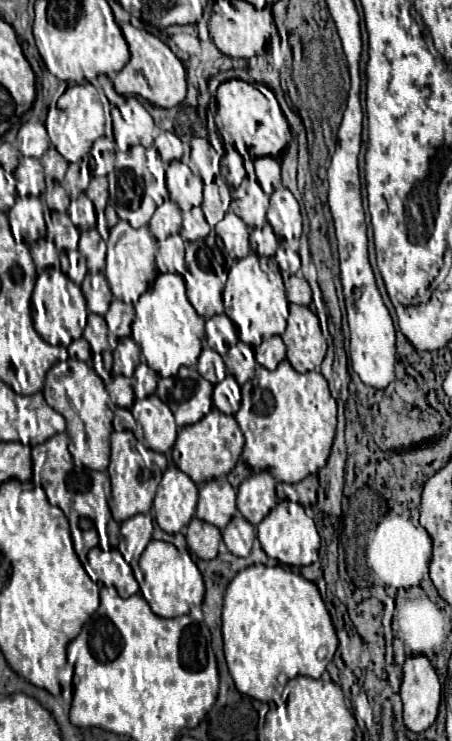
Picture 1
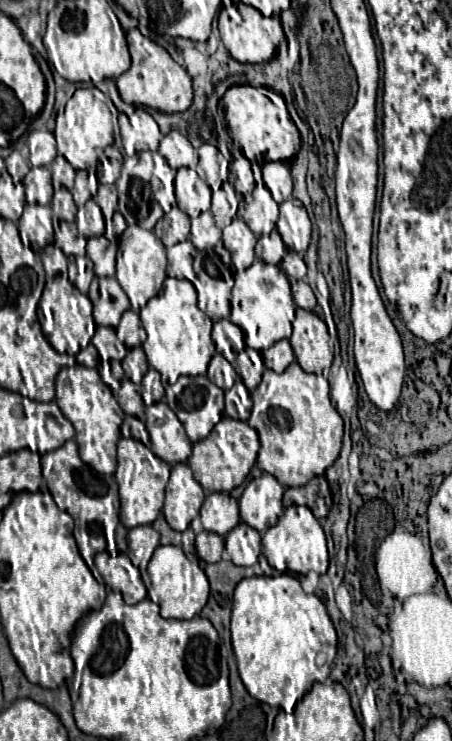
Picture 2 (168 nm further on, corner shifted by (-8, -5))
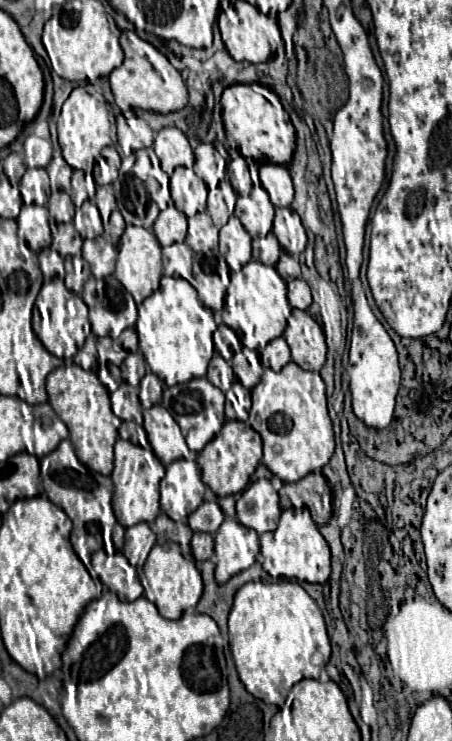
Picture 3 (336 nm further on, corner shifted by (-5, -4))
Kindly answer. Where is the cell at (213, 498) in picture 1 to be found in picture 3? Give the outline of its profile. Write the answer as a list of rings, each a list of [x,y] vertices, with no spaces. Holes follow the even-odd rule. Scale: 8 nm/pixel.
[[[203,502],[187,520],[187,524],[191,526],[191,530],[195,532],[209,532],[215,534],[217,528],[223,524],[225,514],[219,508],[217,502]]]

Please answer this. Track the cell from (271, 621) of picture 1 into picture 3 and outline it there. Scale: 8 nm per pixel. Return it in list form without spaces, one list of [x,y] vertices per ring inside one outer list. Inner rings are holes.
[[[255,580],[243,584],[235,594],[235,602],[229,614],[228,630],[231,654],[247,692],[263,700],[265,704],[275,704],[277,712],[284,706],[284,714],[291,714],[289,703],[292,703],[293,699],[287,699],[291,688],[303,678],[319,678],[319,672],[323,670],[323,666],[331,656],[331,644],[325,630],[323,614],[317,602],[297,582]]]

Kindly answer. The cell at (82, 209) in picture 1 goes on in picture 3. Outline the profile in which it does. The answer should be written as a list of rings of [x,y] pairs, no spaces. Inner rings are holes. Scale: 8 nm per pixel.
[[[86,200],[75,211],[73,224],[76,231],[83,239],[93,239],[103,233],[102,219],[98,208],[94,203]]]

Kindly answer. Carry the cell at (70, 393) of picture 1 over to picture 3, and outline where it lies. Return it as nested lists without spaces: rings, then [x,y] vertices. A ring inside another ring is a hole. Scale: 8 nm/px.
[[[65,364],[61,368],[55,368],[47,376],[47,394],[49,394],[49,404],[69,428],[71,434],[69,438],[73,442],[77,458],[87,468],[93,468],[95,472],[109,476],[113,470],[113,446],[119,438],[117,430],[122,421],[113,414],[109,392],[99,382],[97,374],[91,370],[83,370],[77,364]]]

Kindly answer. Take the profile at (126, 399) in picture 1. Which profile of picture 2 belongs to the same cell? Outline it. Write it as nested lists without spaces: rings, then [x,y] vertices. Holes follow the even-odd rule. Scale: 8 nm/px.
[[[123,380],[117,395],[117,400],[126,415],[143,419],[145,404],[134,383],[130,380]]]

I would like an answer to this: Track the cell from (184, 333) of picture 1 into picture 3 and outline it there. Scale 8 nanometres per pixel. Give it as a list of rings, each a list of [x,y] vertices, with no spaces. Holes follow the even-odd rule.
[[[163,276],[159,290],[143,300],[135,324],[139,334],[139,350],[143,352],[146,364],[167,386],[205,376],[213,356],[211,336],[215,328],[217,324],[213,320],[213,312],[199,302],[195,288],[187,280],[169,276]]]

